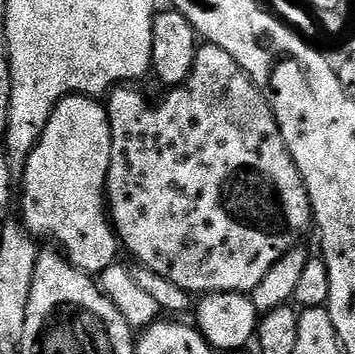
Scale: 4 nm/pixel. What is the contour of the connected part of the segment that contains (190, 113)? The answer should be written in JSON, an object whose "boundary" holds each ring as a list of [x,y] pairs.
{"boundary":[[[208,44],[198,45],[195,64],[191,72],[186,76],[182,85],[170,89],[169,94],[157,107],[149,106],[149,102],[133,90],[132,85],[122,84],[114,86],[107,95],[107,109],[109,112],[109,123],[111,124],[111,168],[107,172],[107,184],[105,193],[107,195],[107,213],[111,219],[111,225],[116,233],[118,243],[145,267],[164,280],[177,284],[179,288],[188,291],[193,296],[204,296],[206,294],[249,294],[271,272],[271,264],[275,264],[288,250],[302,241],[305,233],[310,233],[313,226],[313,209],[309,203],[309,193],[301,179],[299,168],[295,160],[291,160],[289,149],[285,146],[283,136],[279,132],[279,124],[267,104],[267,100],[261,95],[261,90],[223,52],[223,48]]]}

